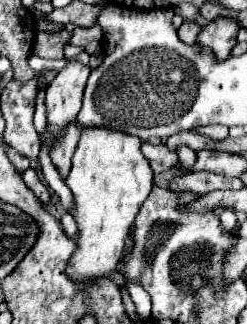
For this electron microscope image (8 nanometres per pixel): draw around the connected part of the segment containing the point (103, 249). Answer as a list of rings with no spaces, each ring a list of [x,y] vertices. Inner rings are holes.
[[[81,130],[73,166],[65,178],[67,188],[73,192],[69,214],[79,230],[75,238],[77,248],[67,264],[67,276],[77,284],[89,284],[117,272],[127,234],[131,234],[139,208],[153,186],[153,170],[141,154],[141,144],[139,138],[115,130]]]

